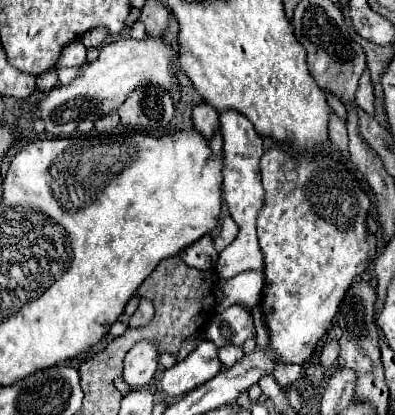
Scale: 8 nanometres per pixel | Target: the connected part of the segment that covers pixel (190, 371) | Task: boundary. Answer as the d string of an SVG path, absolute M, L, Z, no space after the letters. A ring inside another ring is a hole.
M203 341L185 361L165 369L161 387L169 397L179 397L213 379L219 371L221 361L217 347L211 341Z

